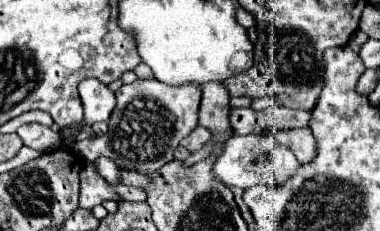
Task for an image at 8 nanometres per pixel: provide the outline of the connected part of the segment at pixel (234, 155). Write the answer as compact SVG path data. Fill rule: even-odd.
M233 135L225 141L221 153L215 159L215 177L229 187L247 189L251 185L281 185L285 183L299 161L295 159L293 151L281 143L277 143L271 135Z

